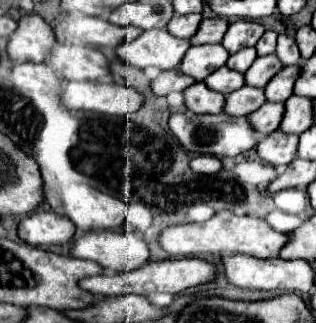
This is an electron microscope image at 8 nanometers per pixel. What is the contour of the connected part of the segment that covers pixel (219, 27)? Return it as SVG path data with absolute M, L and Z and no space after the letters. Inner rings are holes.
M205 18L201 20L195 36L189 40L191 46L199 46L199 44L217 44L223 34L227 32L229 22L225 18Z

